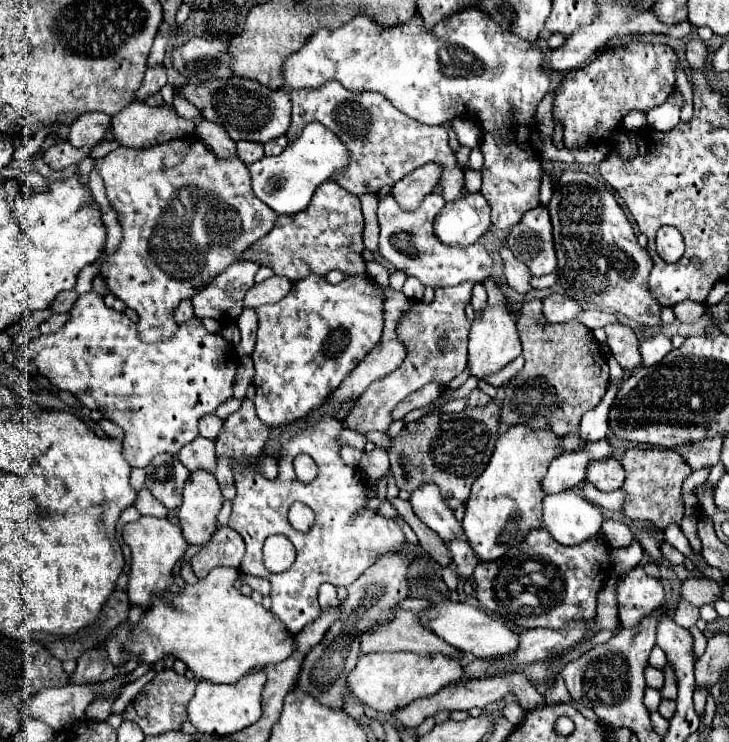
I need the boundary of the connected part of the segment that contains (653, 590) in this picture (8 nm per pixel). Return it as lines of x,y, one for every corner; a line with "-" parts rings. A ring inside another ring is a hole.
636,566
620,578
616,598
620,626
634,628
664,602
664,588
658,578
648,576
640,566

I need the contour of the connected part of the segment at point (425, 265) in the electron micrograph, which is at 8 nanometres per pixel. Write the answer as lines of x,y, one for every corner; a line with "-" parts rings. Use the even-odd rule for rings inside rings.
386,194
378,202
378,224
380,224
380,244
378,252
400,272
406,276
418,278
424,286
444,288
458,286
462,282
482,282
492,272
492,258
486,248
476,242
468,248
462,246
446,246
434,234
436,214
444,206
444,198
440,194
428,194
422,200
422,206
406,212
392,194

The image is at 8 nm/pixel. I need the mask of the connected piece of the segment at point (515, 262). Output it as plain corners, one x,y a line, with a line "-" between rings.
506,246
500,250
500,256
504,260
504,276
508,280
508,286
520,294
526,294
532,290
532,274
526,268
526,264
522,264

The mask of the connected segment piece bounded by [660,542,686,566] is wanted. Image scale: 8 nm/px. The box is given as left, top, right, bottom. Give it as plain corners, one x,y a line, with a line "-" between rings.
666,542
660,544
660,552
662,552
662,556
664,556
670,564
674,564
674,566
686,562
686,556
682,556
674,546
670,546
670,544
666,544

